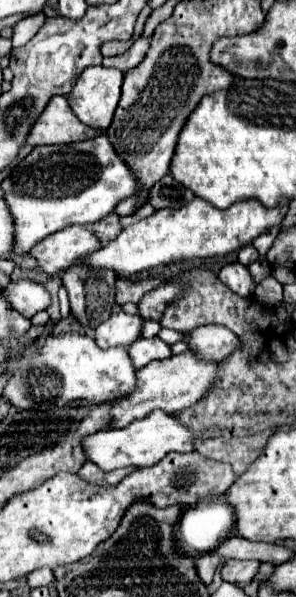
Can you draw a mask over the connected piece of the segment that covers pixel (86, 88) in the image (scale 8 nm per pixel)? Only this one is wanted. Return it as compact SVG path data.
M90 66L76 80L68 104L82 124L106 130L118 106L124 74L116 68Z

